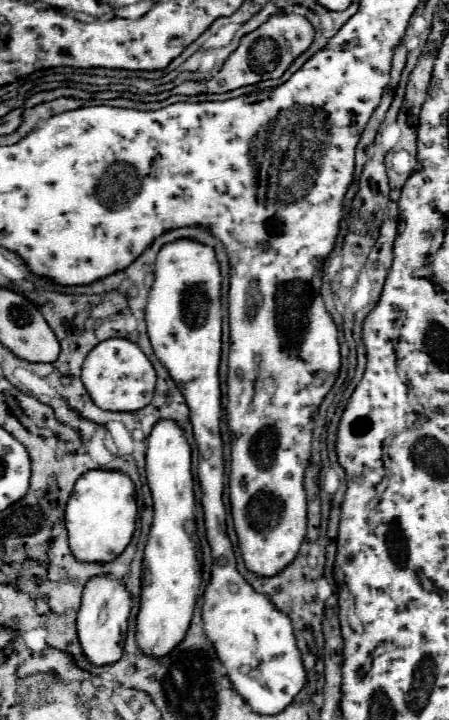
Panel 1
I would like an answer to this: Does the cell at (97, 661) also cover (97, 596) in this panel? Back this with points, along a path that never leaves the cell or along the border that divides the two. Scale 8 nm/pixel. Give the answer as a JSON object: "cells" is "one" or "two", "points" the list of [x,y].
{"cells":"one","points":[[93,633]]}

